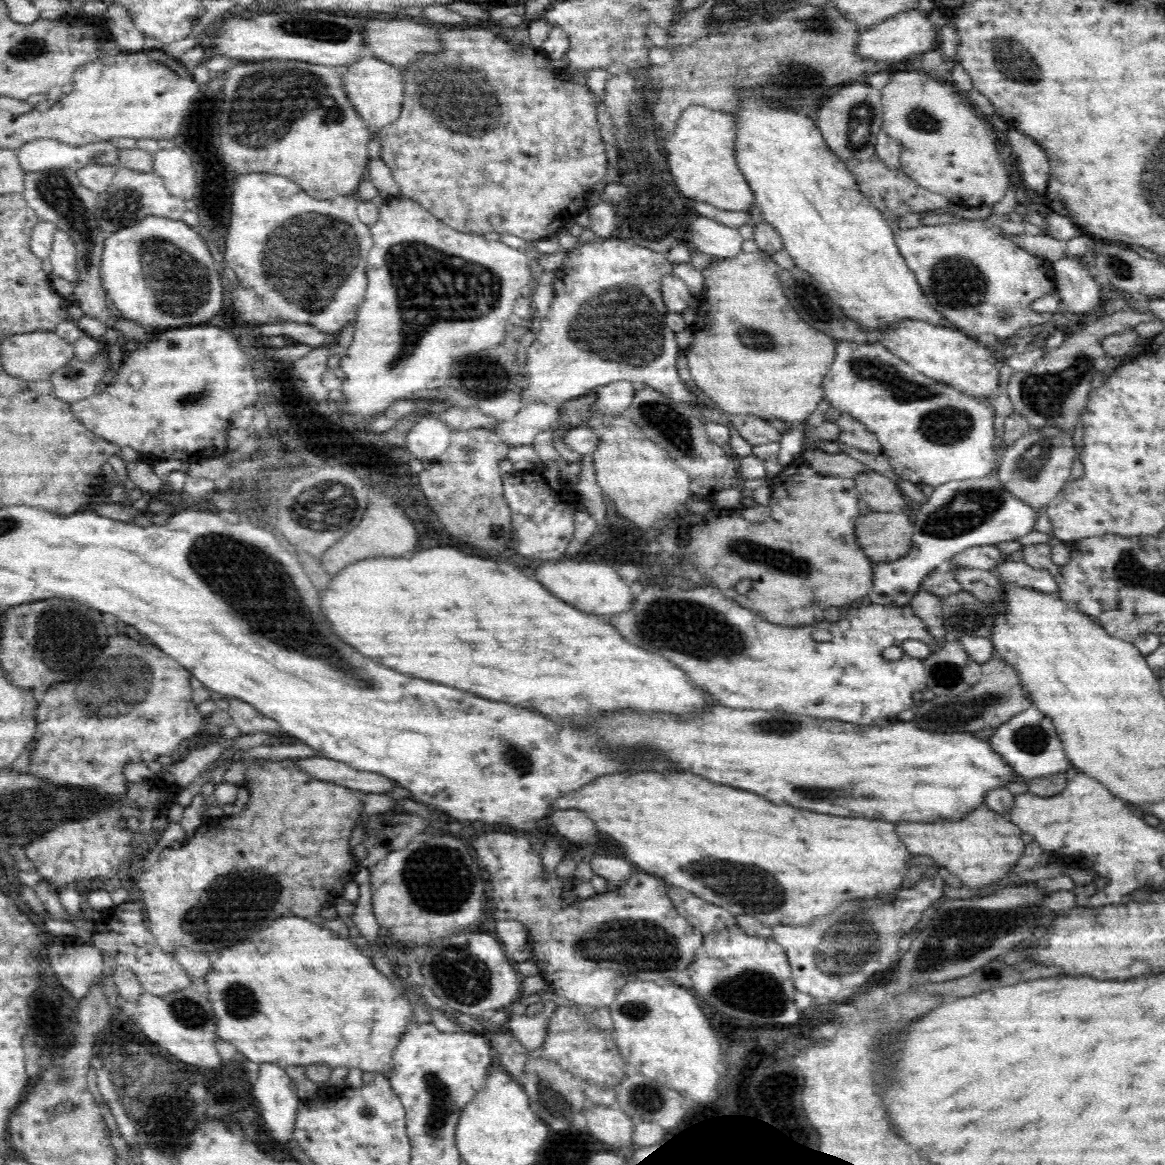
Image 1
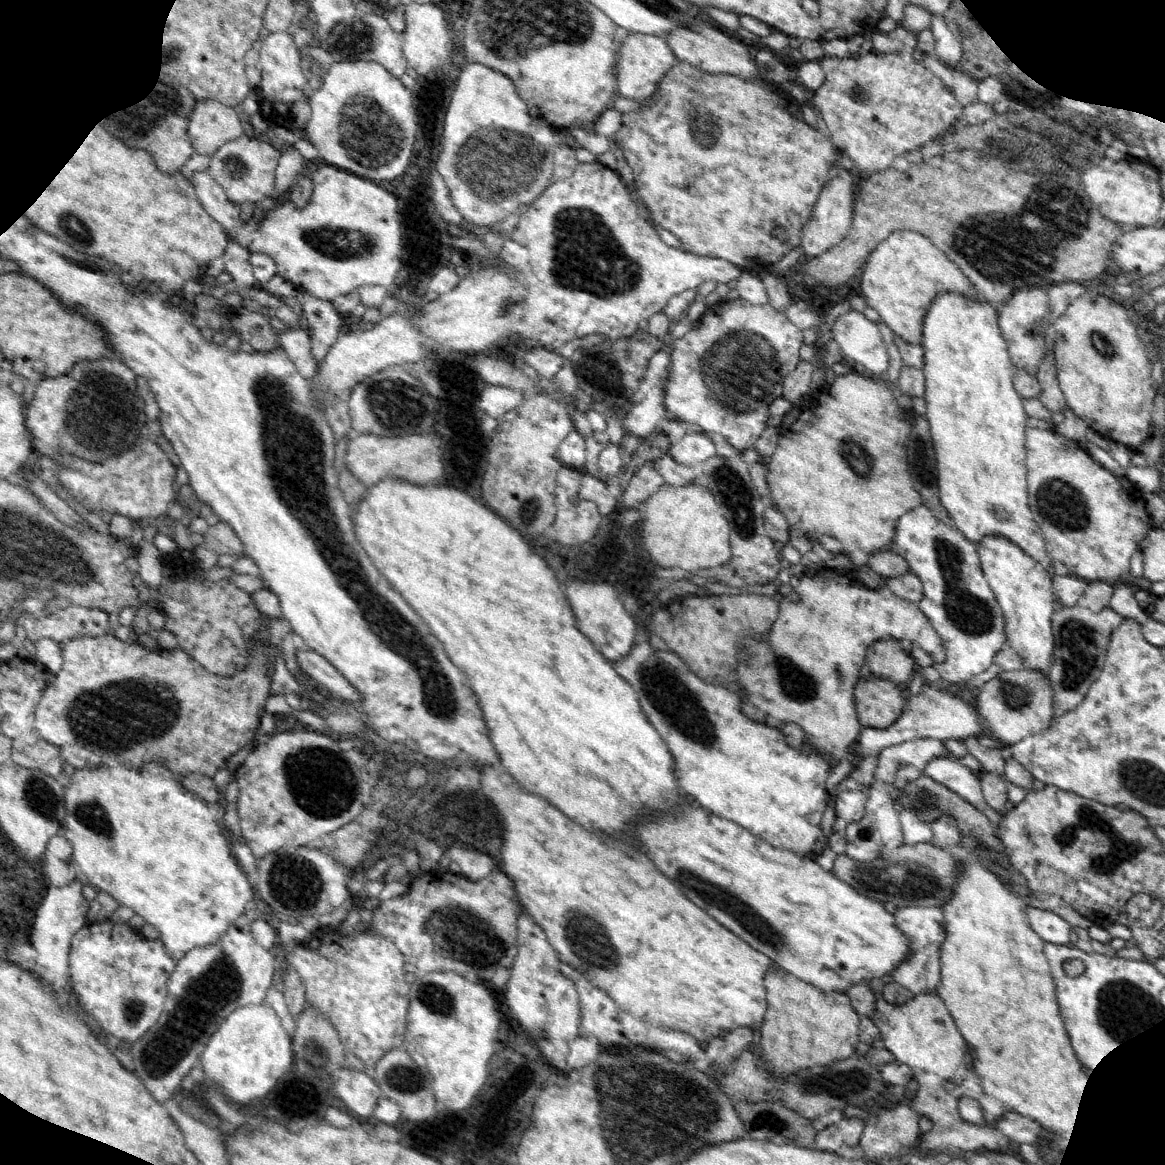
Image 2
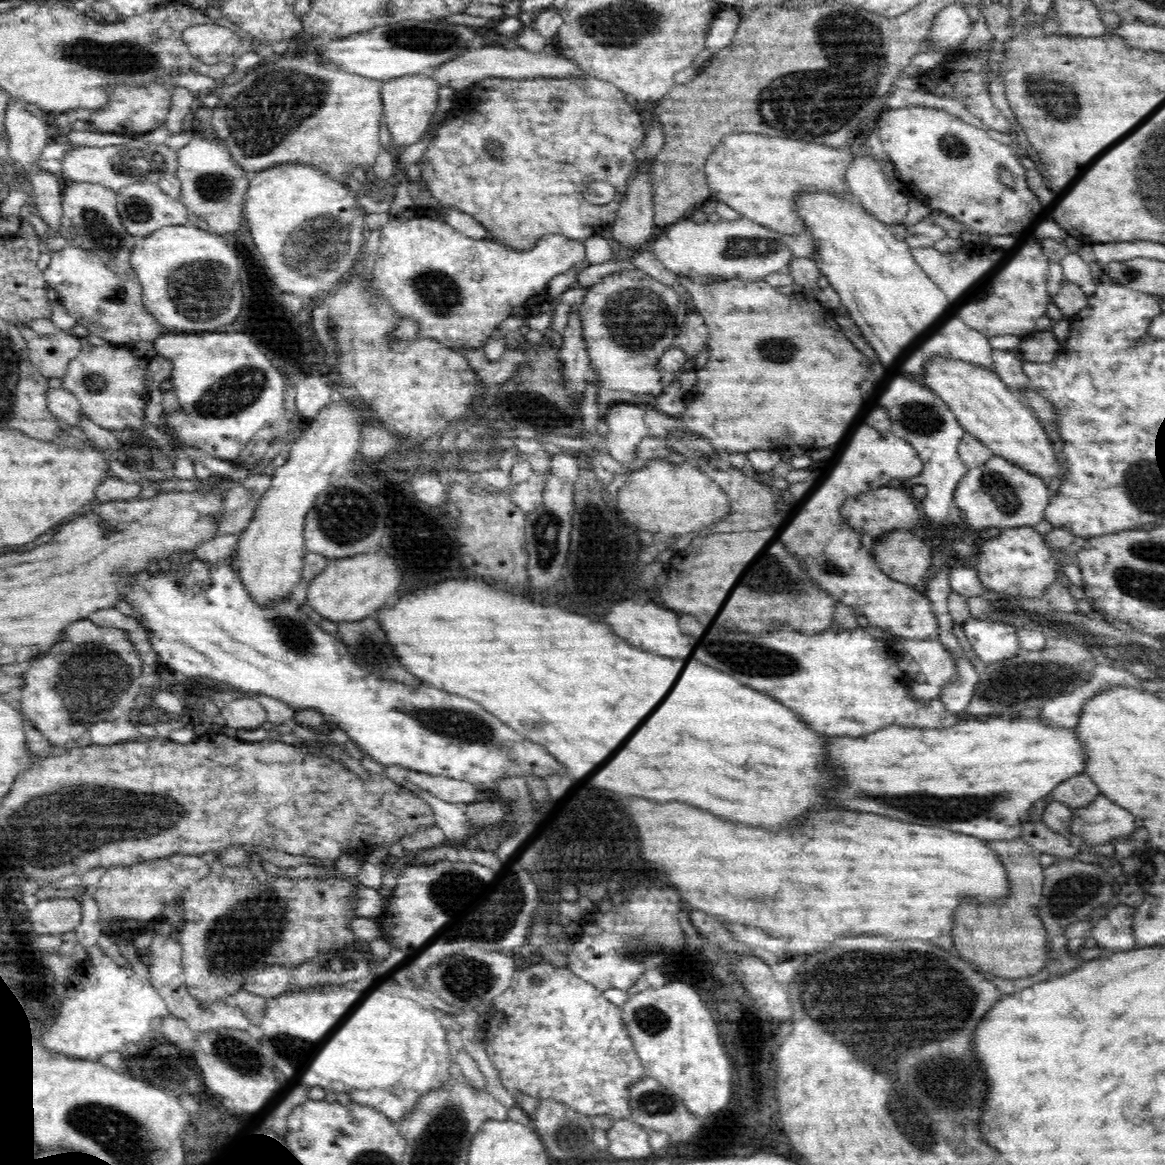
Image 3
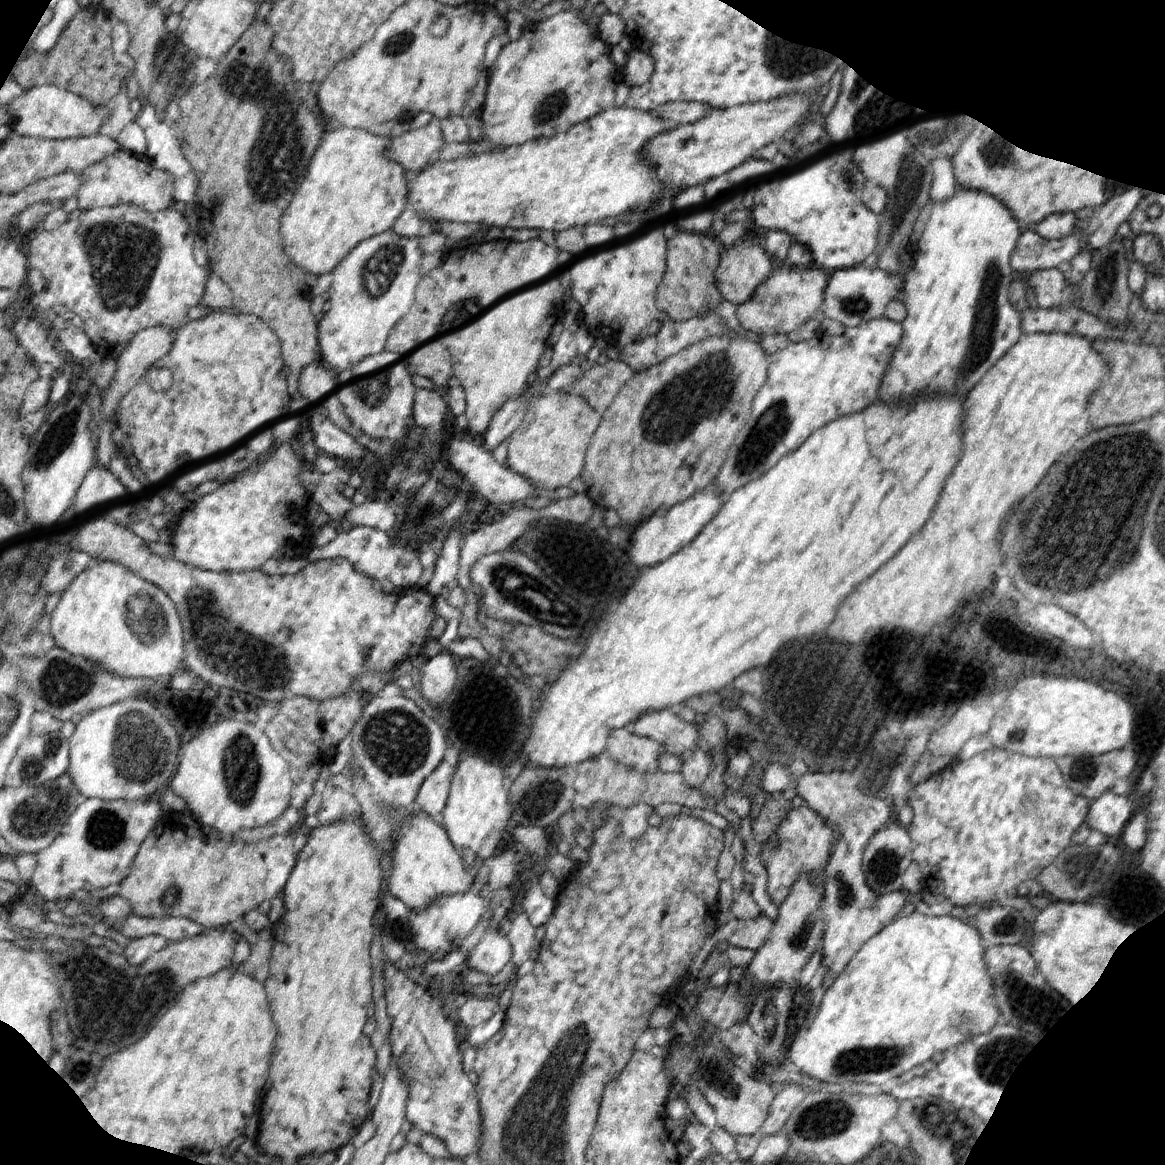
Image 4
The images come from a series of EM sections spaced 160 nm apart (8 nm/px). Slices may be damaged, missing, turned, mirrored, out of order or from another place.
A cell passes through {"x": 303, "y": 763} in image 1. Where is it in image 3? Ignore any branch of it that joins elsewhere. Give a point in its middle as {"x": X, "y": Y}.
{"x": 456, "y": 791}

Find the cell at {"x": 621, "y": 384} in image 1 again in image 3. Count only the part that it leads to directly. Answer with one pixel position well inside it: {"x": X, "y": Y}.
{"x": 627, "y": 423}

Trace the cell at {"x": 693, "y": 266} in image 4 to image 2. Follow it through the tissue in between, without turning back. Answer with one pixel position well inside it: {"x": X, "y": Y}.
{"x": 887, "y": 658}

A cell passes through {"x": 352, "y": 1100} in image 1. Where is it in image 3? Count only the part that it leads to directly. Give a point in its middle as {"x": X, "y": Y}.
{"x": 352, "y": 1153}

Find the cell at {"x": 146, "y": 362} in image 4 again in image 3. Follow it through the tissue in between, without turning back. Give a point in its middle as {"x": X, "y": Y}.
{"x": 489, "y": 62}

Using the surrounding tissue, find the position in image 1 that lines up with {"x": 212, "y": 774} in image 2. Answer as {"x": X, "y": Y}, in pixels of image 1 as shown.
{"x": 344, "y": 925}

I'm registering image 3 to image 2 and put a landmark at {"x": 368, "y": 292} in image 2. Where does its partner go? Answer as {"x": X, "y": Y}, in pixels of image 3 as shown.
{"x": 260, "y": 429}

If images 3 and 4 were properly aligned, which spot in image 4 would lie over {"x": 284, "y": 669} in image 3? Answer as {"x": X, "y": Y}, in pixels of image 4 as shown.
{"x": 500, "y": 884}

